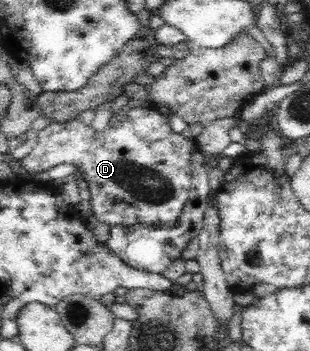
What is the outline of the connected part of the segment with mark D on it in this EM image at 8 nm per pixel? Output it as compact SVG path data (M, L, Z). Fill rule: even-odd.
M153 106L150 108L131 108L127 112L127 116L121 121L115 120L114 114L114 123L119 124L118 127L106 127L103 132L95 132L90 126L86 126L81 120L75 119L65 123L52 122L46 128L38 132L38 142L37 145L23 158L21 165L25 168L25 171L30 172L31 174L45 172L55 166L60 166L61 164L73 164L77 169L80 169L88 183L88 191L86 196L88 196L93 215L100 222L106 222L110 226L121 225L122 227L129 227L134 225L153 225L154 227L167 227L175 228L178 223L178 216L181 214L185 203L188 201L189 191L193 182L193 171L191 171L191 154L193 148L193 141L191 139L184 138L182 134L177 134L173 132L171 126L165 116L162 116L157 109Z

